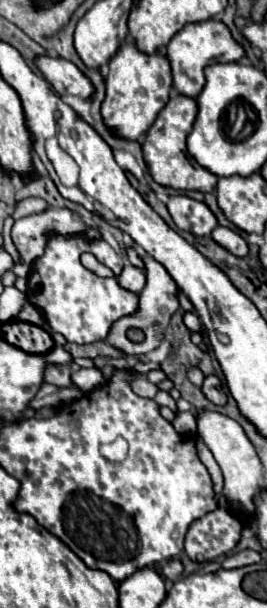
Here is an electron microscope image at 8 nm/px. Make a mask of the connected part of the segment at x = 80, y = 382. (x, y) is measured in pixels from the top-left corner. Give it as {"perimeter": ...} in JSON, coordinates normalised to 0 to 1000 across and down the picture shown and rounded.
{"perimeter":[[[360,604],[352,607],[300,607],[285,617],[270,617],[270,630],[292,640],[307,640],[315,646],[330,646],[345,640],[367,640],[375,627],[382,627],[382,613]]]}

